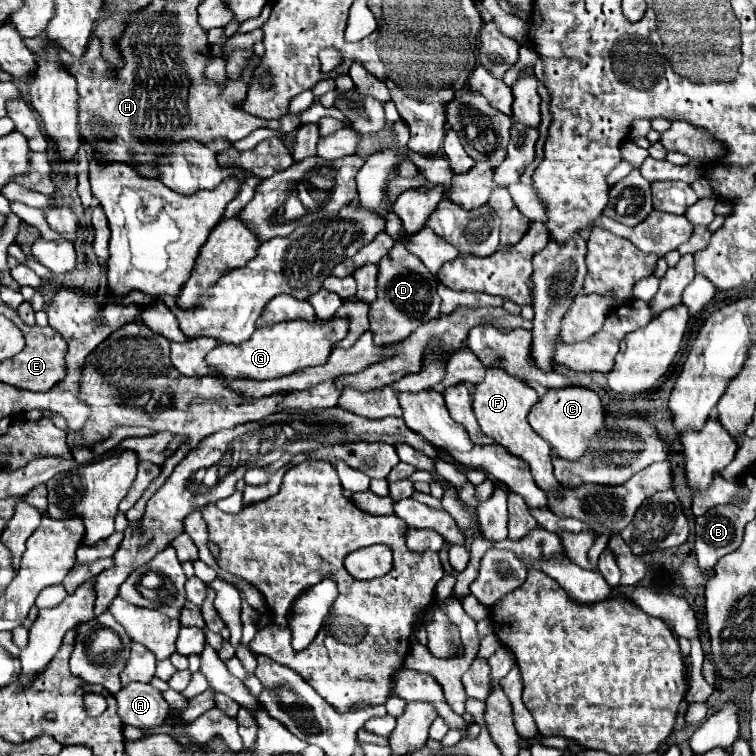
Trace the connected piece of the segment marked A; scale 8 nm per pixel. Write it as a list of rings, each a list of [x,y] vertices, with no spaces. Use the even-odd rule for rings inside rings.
[[[129,684],[115,694],[115,700],[119,718],[129,726],[155,728],[169,716],[169,706],[165,704],[161,692],[151,684]]]

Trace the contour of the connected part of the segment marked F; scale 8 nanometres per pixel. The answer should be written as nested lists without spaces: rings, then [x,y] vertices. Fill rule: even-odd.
[[[487,368],[487,374],[483,378],[483,382],[479,382],[475,386],[475,394],[473,394],[473,412],[477,416],[477,422],[483,430],[483,434],[487,434],[489,438],[493,438],[497,444],[501,444],[509,454],[525,460],[531,468],[533,480],[535,484],[545,490],[545,492],[553,492],[553,494],[561,494],[563,486],[557,482],[555,474],[553,474],[553,464],[551,464],[551,448],[545,440],[541,440],[541,436],[537,436],[533,432],[533,428],[527,422],[529,410],[533,408],[533,404],[537,404],[537,394],[531,386],[527,386],[523,380],[509,376],[505,370],[499,368]]]

